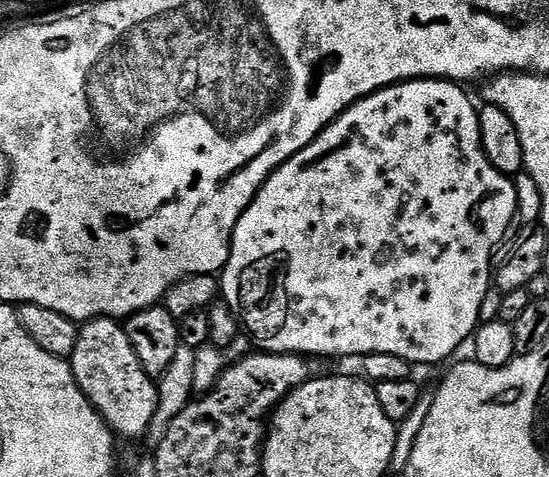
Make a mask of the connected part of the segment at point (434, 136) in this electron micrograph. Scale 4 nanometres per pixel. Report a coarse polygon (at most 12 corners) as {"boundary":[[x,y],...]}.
{"boundary":[[465,87],[345,108],[238,220],[263,353],[448,359],[518,215]]}

